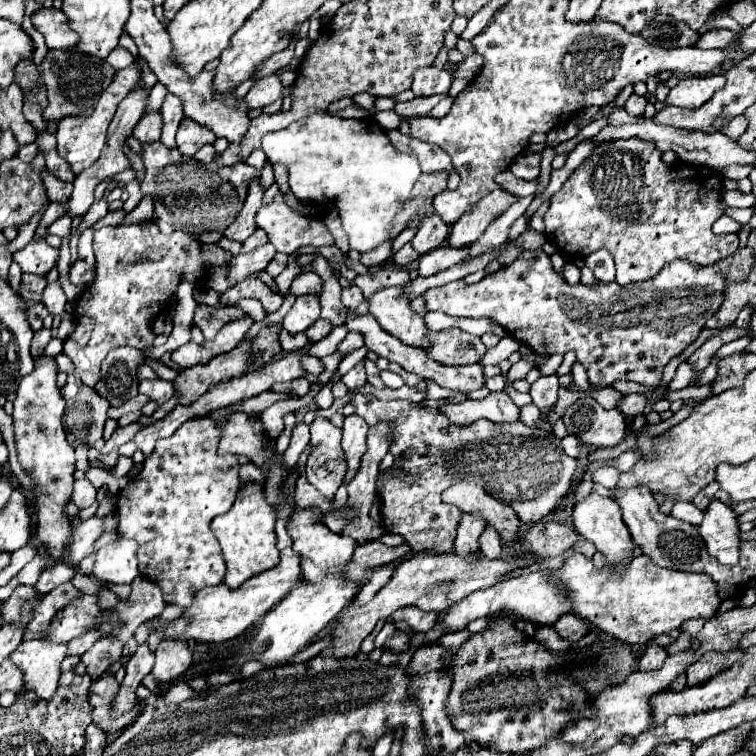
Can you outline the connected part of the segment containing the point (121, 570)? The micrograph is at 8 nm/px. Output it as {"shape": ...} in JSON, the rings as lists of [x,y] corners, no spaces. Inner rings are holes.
{"shape":[[[114,541],[96,553],[94,577],[100,583],[132,583],[138,577],[136,541]]]}

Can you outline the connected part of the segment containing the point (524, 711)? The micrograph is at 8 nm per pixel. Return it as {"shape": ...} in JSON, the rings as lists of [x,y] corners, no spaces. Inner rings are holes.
{"shape":[[[500,615],[486,631],[474,633],[458,651],[454,657],[454,677],[452,677],[452,689],[448,697],[448,715],[458,731],[462,731],[466,737],[474,741],[484,741],[486,745],[504,751],[504,753],[528,753],[530,749],[536,749],[546,743],[548,737],[558,735],[568,723],[590,717],[590,701],[586,693],[572,681],[560,681],[558,689],[550,689],[546,683],[546,671],[562,665],[564,659],[558,657],[554,651],[546,649],[544,645],[536,643],[534,639],[528,639],[520,631],[512,627],[512,619],[508,615]],[[568,705],[574,705],[576,711],[572,715],[566,713]]]}

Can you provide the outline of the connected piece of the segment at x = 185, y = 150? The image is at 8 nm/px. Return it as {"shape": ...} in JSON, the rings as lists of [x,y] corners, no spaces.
{"shape":[[[182,119],[180,127],[178,127],[178,135],[176,135],[176,145],[178,145],[178,151],[182,155],[194,155],[202,145],[206,143],[214,143],[216,135],[202,127],[202,125],[196,125],[192,119]]]}

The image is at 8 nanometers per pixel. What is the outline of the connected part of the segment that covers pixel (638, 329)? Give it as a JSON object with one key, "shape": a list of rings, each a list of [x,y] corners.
{"shape":[[[744,247],[742,251],[718,261],[716,265],[710,265],[710,267],[698,267],[694,263],[686,263],[686,261],[674,261],[674,263],[668,263],[652,281],[646,281],[646,283],[632,283],[632,285],[626,285],[626,287],[620,287],[618,283],[596,283],[594,287],[586,287],[586,285],[568,285],[554,269],[552,269],[552,263],[550,263],[550,257],[542,251],[542,249],[534,249],[534,251],[524,251],[512,265],[508,267],[502,267],[498,273],[494,275],[486,275],[482,281],[474,283],[474,285],[466,285],[464,281],[452,281],[448,285],[442,285],[442,287],[434,287],[434,289],[428,289],[424,293],[424,299],[426,299],[426,309],[428,311],[442,311],[446,315],[456,315],[456,317],[484,317],[484,319],[490,319],[498,325],[502,325],[510,335],[514,335],[516,339],[520,339],[524,345],[532,347],[532,351],[536,351],[538,355],[554,355],[554,353],[566,353],[566,351],[576,351],[576,359],[578,363],[582,363],[586,367],[586,373],[588,373],[588,379],[590,383],[596,383],[596,385],[612,385],[614,381],[634,381],[634,383],[640,383],[640,385],[658,385],[660,379],[662,379],[662,371],[664,367],[668,365],[668,361],[676,355],[680,355],[698,335],[700,331],[704,329],[704,323],[718,311],[718,307],[722,305],[722,289],[728,283],[734,283],[734,281],[744,281],[746,275],[750,273],[750,267],[752,267],[752,251],[748,247]]]}

